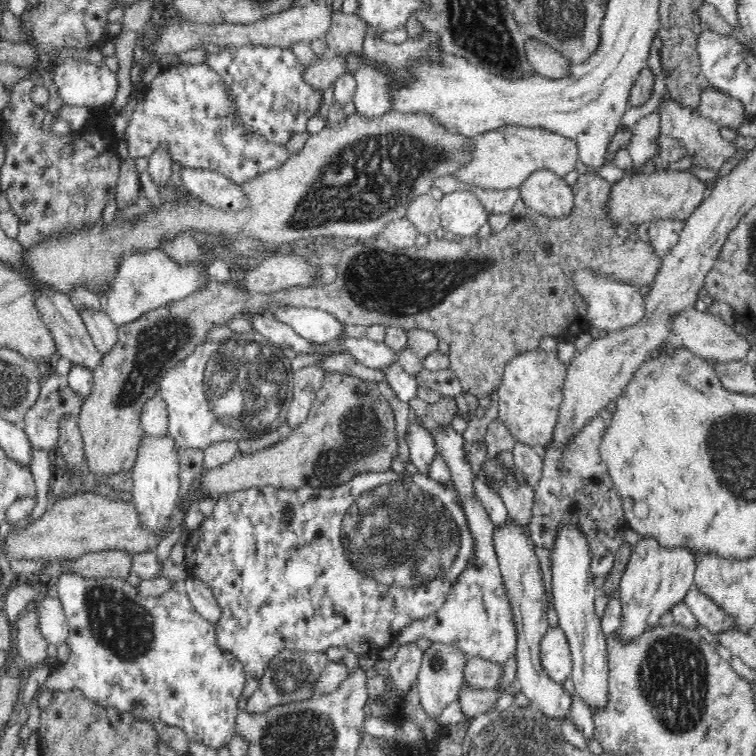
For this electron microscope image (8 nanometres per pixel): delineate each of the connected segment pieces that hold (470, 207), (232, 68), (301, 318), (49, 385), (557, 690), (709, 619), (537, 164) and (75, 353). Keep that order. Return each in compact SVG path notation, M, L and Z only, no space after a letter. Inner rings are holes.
M469 191L448 193L437 204L441 226L447 236L461 238L476 235L490 212Z
M226 45L218 54L208 54L205 58L205 66L217 74L224 81L229 96L235 102L235 116L244 124L247 132L255 132L263 136L268 142L284 146L292 136L306 130L306 122L322 110L322 94L315 90L302 74L307 66L300 63L292 53L292 49L282 48L279 45Z
M294 307L274 308L270 316L276 321L290 326L305 340L324 346L324 343L336 340L345 330L345 325L324 310Z
M53 371L49 376L46 375L45 380L41 382L39 397L29 408L30 410L26 412L26 416L21 425L24 433L26 433L26 437L28 437L32 443L32 448L46 452L51 449L57 449L57 440L60 436L58 422L60 422L62 418L66 418L66 416L74 416L75 420L77 420L83 402L84 399L70 388L67 376L59 375Z
M506 520L492 534L493 545L497 554L499 571L503 577L503 583L513 612L513 620L516 623L517 649L515 658L517 671L515 679L520 684L520 690L530 700L532 706L536 706L542 715L561 723L564 719L570 719L571 706L574 700L566 693L561 684L556 683L544 671L540 658L540 641L546 632L548 621L546 620L547 596L544 592L542 570L538 557L534 553L535 544L531 541L525 528L517 526L515 522Z
M695 584L690 587L688 594L684 597L683 607L688 607L693 616L696 617L698 624L710 630L714 635L726 632L730 628L738 628L747 632L745 626L738 624L735 617L711 597L700 592Z
M502 127L496 131L472 136L474 158L454 177L463 183L494 190L519 188L532 172L546 169L556 176L565 177L578 164L578 147L574 139L551 130L534 127Z
M46 290L38 296L38 308L47 328L51 330L55 338L58 357L64 357L74 365L80 365L88 370L96 370L102 363L103 355L96 349L81 314L68 300L68 297Z

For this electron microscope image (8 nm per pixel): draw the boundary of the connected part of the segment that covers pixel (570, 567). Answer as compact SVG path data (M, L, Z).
M576 526L567 527L556 539L555 548L551 551L551 557L553 606L558 614L558 626L567 636L573 662L570 680L574 682L575 692L577 692L580 700L584 702L594 716L607 706L609 656L607 637L601 629L601 619L598 618L594 611L594 596L599 591L592 583L594 576L589 568L589 546L585 535L581 534L581 531L577 530Z

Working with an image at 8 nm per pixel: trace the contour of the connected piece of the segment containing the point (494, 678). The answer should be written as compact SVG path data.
M469 657L464 666L464 681L474 689L492 692L504 676L504 665L480 657Z

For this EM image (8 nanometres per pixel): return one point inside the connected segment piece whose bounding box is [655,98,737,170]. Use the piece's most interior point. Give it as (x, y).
(705, 146)

